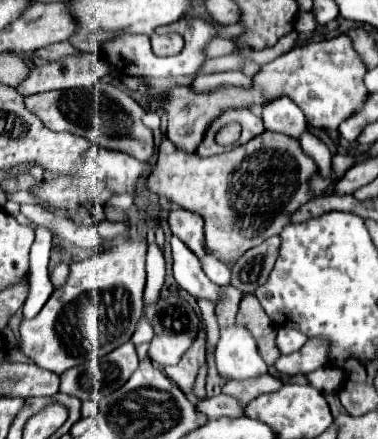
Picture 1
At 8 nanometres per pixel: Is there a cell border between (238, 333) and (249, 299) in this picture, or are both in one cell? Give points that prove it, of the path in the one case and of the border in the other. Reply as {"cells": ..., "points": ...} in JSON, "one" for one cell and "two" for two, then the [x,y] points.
{"cells":"two","points":[[235,321],[241,322],[249,328],[253,337],[256,338],[261,356],[268,367]]}

